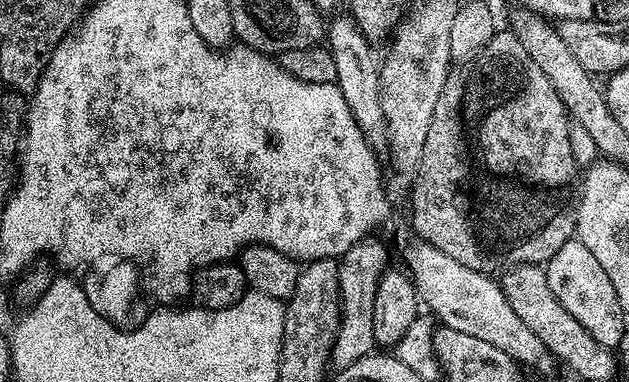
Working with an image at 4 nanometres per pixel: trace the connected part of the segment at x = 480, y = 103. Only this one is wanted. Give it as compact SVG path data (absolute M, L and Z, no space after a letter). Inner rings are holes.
M511 30L496 31L495 37L480 50L478 56L462 65L463 72L456 71L448 75L445 90L437 98L437 107L429 122L429 135L425 137L425 150L421 150L421 162L417 166L415 181L411 183L411 224L414 235L449 254L453 262L469 265L473 270L488 274L499 274L519 264L546 265L547 261L575 236L575 214L581 191L581 168L575 165L575 148L571 145L572 121L569 119L566 106L562 104L552 82L541 72L537 63L529 58L521 42Z

